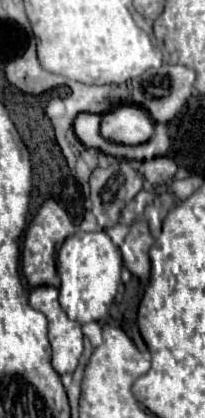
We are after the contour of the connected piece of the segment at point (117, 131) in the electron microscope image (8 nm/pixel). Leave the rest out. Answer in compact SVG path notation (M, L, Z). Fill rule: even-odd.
M119 106L103 114L101 134L109 140L125 140L126 145L137 145L151 138L153 122L143 108Z

